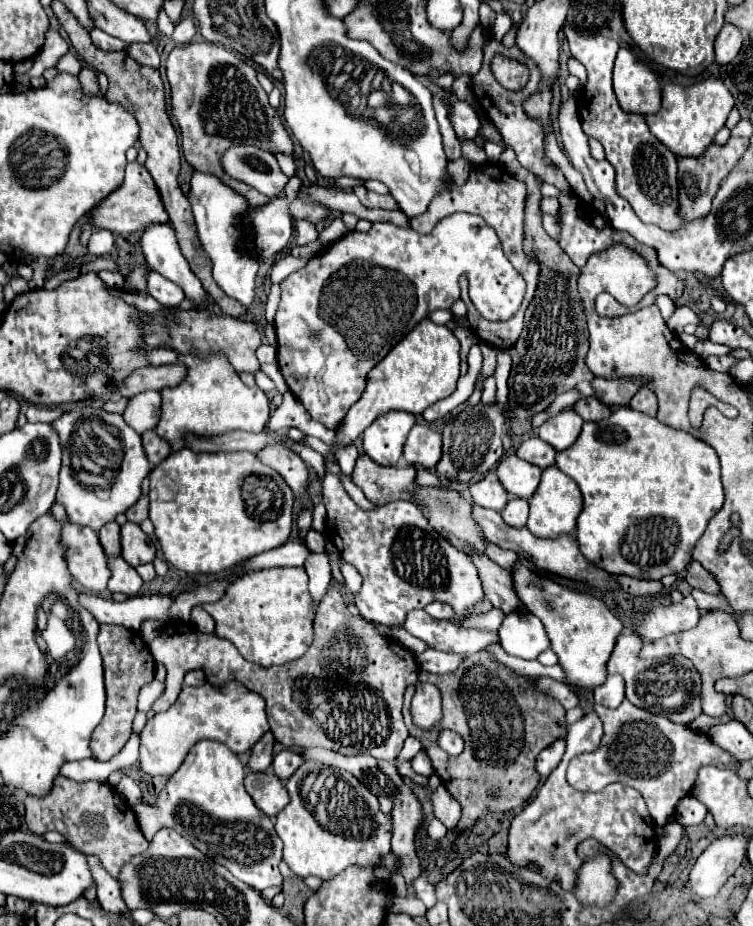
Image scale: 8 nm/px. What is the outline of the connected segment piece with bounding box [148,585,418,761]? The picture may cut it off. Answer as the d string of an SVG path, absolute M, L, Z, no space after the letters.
M330 585L314 619L312 647L304 653L304 657L294 659L292 663L286 663L282 667L270 667L270 669L264 669L246 661L228 639L200 633L198 629L190 625L170 625L168 631L158 635L148 645L152 657L164 663L168 669L166 689L160 695L160 699L156 699L152 711L162 713L168 707L172 707L172 703L176 701L182 689L184 675L192 669L202 669L206 673L206 681L214 683L214 687L218 689L230 681L238 681L246 689L258 693L266 701L266 715L268 715L268 723L270 723L270 731L274 739L286 747L302 747L302 749L324 747L324 749L340 751L344 755L358 755L360 751L376 759L394 761L396 751L402 749L402 741L406 741L408 737L408 729L402 721L402 697L404 697L404 689L410 683L418 681L416 659L410 651L400 649L396 641L392 643L386 635L382 635L370 623L366 623L368 627L356 627L356 621L358 619L350 615L350 611L346 609L338 587Z

